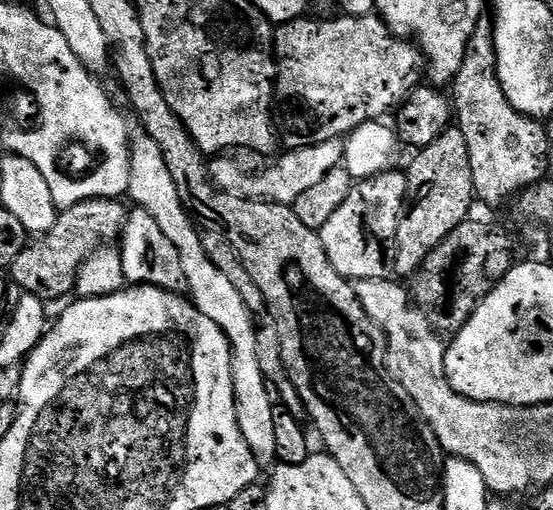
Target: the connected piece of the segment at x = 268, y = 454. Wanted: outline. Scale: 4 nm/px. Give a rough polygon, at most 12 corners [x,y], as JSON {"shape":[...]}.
{"shape":[[132,142],[127,197],[179,251],[188,296],[227,335],[239,431],[258,462],[275,451],[274,398],[257,326],[207,259],[163,151]]}

